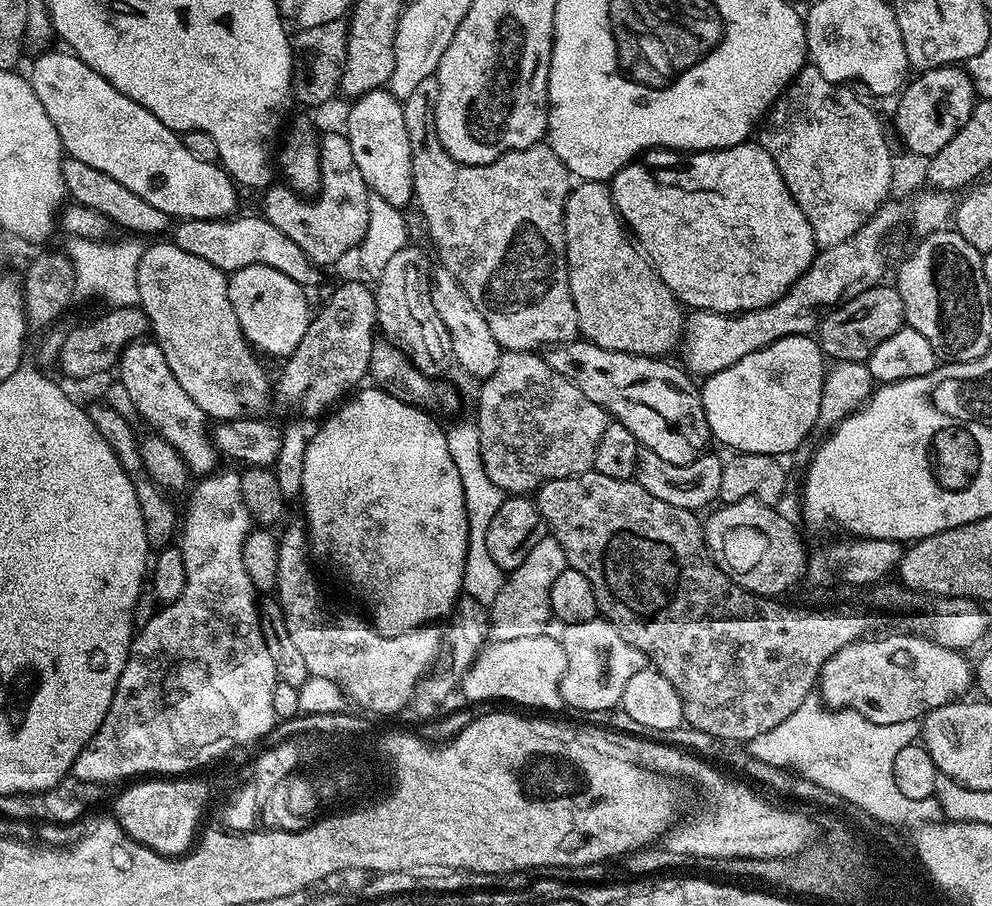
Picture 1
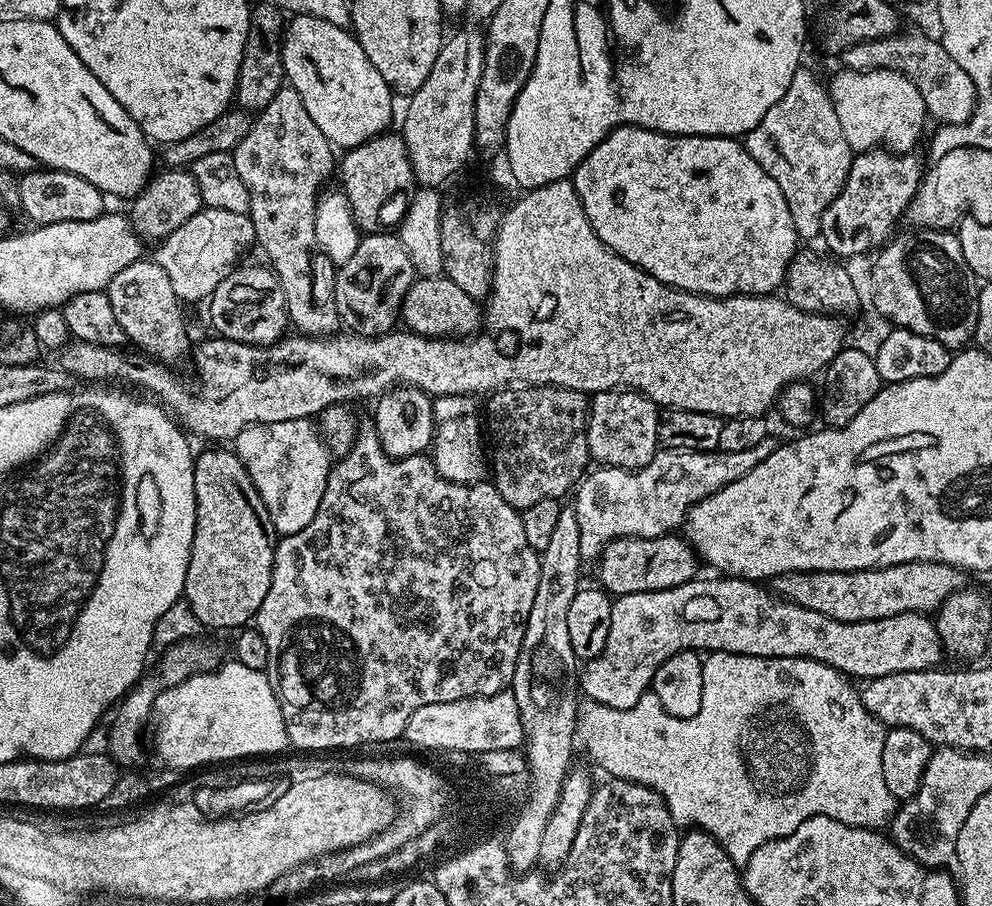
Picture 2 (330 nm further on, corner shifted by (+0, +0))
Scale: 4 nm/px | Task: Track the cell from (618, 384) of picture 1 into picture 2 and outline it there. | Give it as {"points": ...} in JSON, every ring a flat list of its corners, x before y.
{"points":[[439,274,436,276,420,276,413,279,410,290,406,290,404,301,400,303,398,313,403,327,410,332,417,332,420,336,429,338,468,338,481,327,482,308,479,308,477,297,466,294,459,286,454,286,454,282,447,276]]}

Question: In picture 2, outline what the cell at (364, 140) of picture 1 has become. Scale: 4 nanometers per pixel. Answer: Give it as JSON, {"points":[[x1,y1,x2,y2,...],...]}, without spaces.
{"points":[[293,15,284,29,282,62,287,83,294,90,298,90,298,98,302,98,306,114,314,118,314,126,318,126,329,144,337,149,356,148,362,142,379,136,391,125,388,123,392,120,394,93,382,78,382,74,374,70,374,62,366,58,362,46,348,28,339,28,317,16]]}

